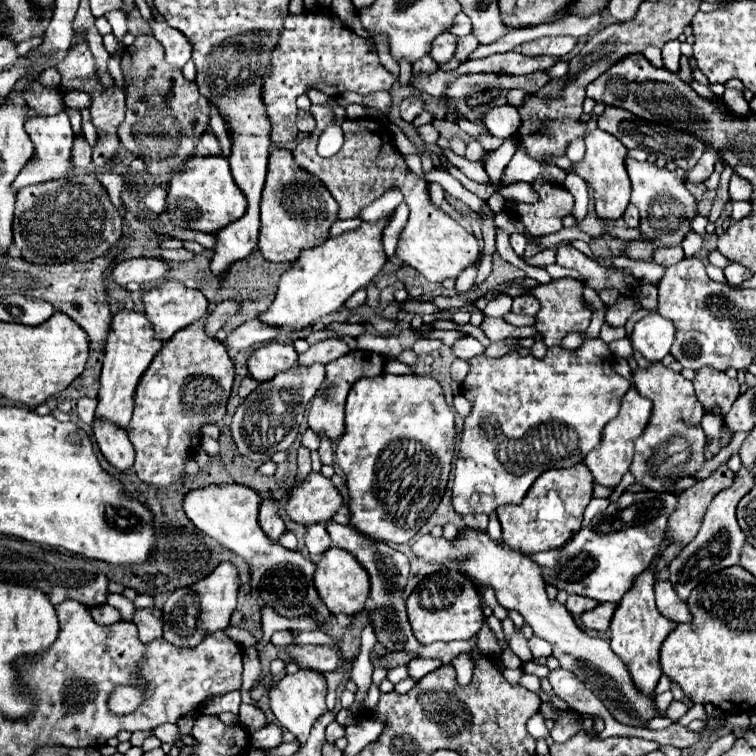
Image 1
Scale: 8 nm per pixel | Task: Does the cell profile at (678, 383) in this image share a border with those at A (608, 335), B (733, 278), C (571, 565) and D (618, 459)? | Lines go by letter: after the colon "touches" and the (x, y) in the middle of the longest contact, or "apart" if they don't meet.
A: apart
B: apart
C: touches (657, 490)
D: touches (647, 421)

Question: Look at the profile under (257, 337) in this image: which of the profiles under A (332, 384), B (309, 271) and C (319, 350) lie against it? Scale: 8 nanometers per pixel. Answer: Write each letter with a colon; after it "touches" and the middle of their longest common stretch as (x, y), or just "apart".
A: apart
B: touches (270, 323)
C: apart

